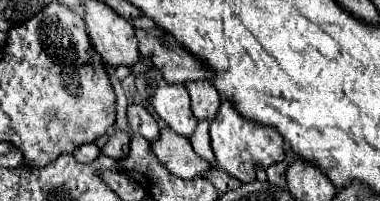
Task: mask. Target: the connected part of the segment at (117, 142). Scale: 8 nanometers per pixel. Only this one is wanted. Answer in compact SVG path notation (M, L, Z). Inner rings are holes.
M112 129L108 133L108 143L104 145L102 153L112 159L122 159L128 153L128 147L130 147L130 133L122 129Z

